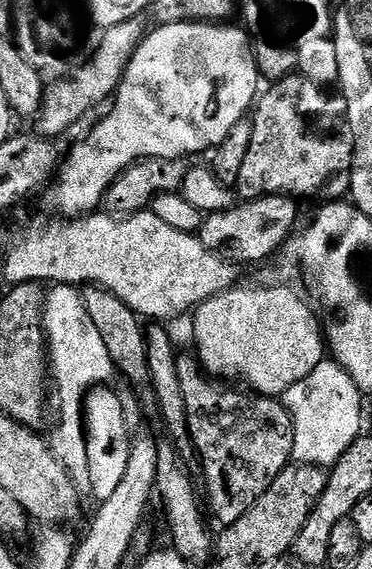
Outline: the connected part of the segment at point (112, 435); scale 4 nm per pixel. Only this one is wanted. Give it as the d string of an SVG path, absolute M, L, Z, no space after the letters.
M95 387L86 395L84 402L84 428L86 430L86 450L88 451L88 488L95 502L106 501L116 492L116 487L124 479L128 468L128 455L132 430L124 427L124 410L120 407L117 392L110 387Z

